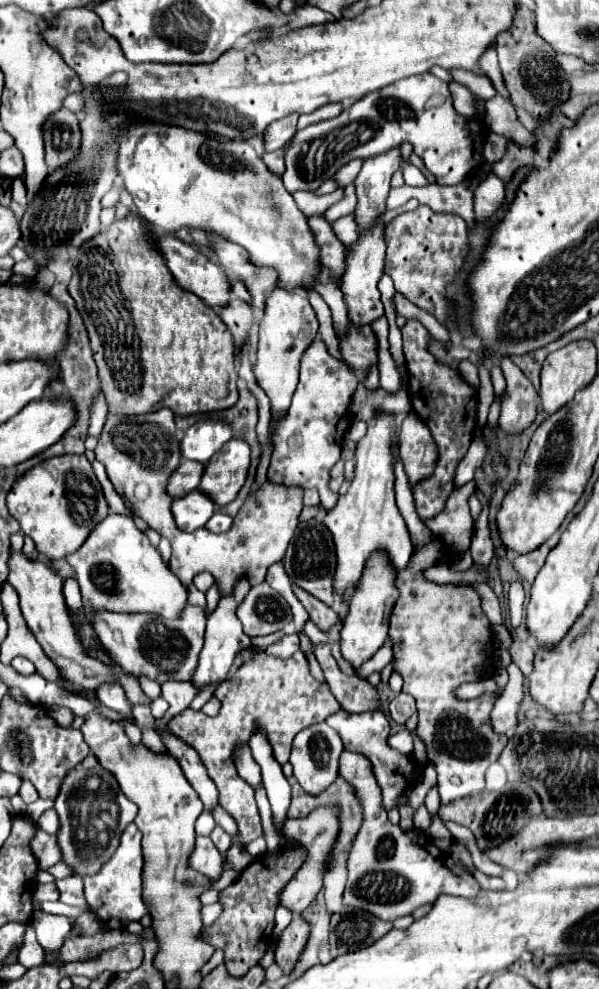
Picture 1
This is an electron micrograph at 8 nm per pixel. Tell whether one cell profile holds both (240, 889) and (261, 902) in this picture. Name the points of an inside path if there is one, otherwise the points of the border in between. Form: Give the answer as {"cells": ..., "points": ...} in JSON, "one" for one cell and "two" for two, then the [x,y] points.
{"cells":"one","points":[[249,896]]}

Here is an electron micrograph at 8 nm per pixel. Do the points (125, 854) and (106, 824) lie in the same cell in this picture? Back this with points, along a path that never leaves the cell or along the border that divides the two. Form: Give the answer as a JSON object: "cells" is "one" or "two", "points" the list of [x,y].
{"cells":"two","points":[[83,878],[100,872],[100,869],[113,857],[113,854],[119,847],[121,834],[133,824]]}

